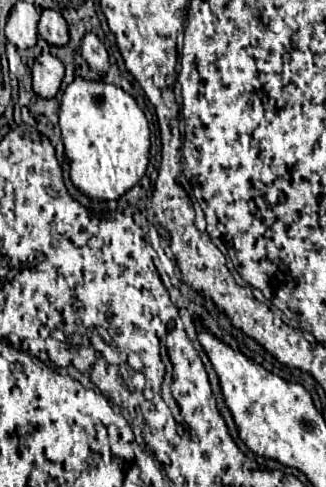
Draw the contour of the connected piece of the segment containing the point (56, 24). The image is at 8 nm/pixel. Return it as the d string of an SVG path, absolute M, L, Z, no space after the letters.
M45 9L41 13L41 21L39 21L39 35L49 45L57 45L57 47L67 45L69 29L67 29L67 23L65 23L63 15L53 11L53 9Z

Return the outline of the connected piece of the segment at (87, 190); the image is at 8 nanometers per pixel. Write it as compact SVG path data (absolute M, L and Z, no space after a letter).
M77 77L63 93L59 127L71 167L71 181L91 201L119 199L145 175L149 163L149 125L135 99L123 89Z

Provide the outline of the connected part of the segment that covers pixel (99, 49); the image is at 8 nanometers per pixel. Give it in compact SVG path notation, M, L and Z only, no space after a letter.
M93 33L85 35L83 45L81 45L81 55L89 63L91 71L95 71L99 75L105 75L109 71L109 55L97 35L93 35Z

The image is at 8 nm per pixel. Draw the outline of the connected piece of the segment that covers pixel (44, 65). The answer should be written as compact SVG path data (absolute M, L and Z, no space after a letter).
M43 53L35 59L31 75L33 75L33 91L43 99L53 99L61 87L65 67L51 53Z

